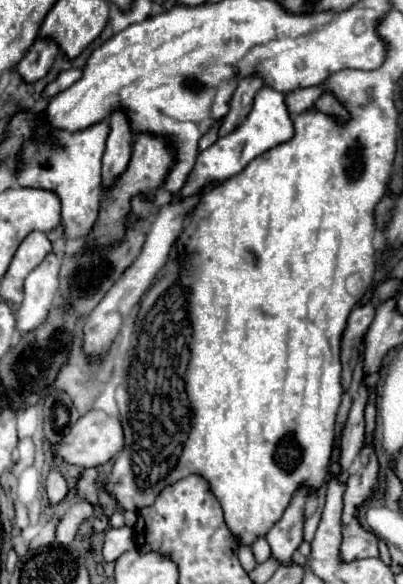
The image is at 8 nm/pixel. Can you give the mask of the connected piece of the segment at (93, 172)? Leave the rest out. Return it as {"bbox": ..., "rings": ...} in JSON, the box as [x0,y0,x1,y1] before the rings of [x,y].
{"bbox":[16,118,110,238],"rings":[[[44,118],[36,122],[36,130],[22,144],[16,158],[16,182],[26,188],[52,190],[62,200],[62,226],[66,238],[84,238],[98,218],[100,208],[100,160],[106,148],[106,134],[110,126],[106,120],[88,126],[80,132],[68,132],[52,128]]]}

